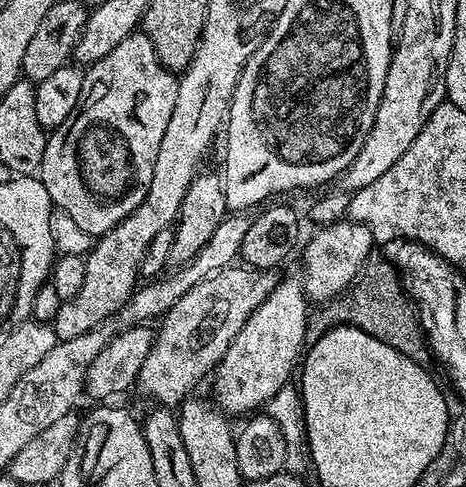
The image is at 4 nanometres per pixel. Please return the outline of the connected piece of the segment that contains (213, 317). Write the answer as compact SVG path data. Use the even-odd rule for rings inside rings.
M230 266L219 270L213 276L206 277L205 280L195 284L171 310L166 312L160 321L161 329L156 329L151 354L147 354L146 360L143 361L143 370L139 370L136 391L141 391L147 399L153 400L157 406L177 406L182 402L190 399L197 388L197 383L208 377L216 369L217 363L227 354L227 346L235 342L235 334L243 330L243 322L251 318L253 313L260 304L271 294L271 290L277 285L279 276L273 270L250 270L248 267Z

